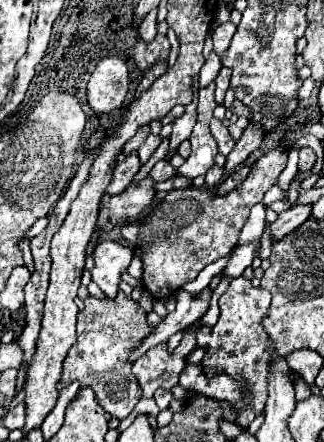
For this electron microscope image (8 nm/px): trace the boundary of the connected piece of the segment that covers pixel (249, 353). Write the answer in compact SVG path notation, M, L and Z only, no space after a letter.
M239 276L231 280L227 292L219 298L221 316L219 322L211 328L201 328L197 332L197 346L205 348L205 356L201 360L205 376L227 374L235 380L245 380L245 392L251 394L249 404L229 404L235 412L237 426L249 426L259 414L265 412L265 388L269 382L269 344L267 332L263 328L263 318L269 314L271 294L263 288L255 288L247 278Z

